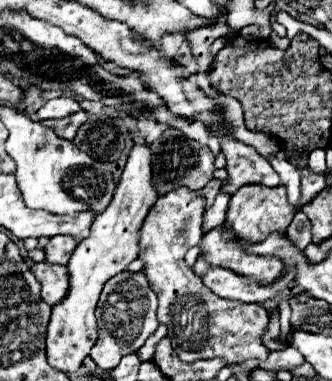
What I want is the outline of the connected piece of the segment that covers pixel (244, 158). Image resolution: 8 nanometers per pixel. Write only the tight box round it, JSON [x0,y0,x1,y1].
[213,130,279,196]

